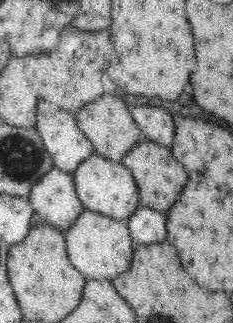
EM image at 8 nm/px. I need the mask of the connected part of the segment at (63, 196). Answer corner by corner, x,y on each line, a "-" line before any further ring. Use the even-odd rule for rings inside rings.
57,167
33,183
28,199
34,213
63,233
85,210
74,189
73,175

